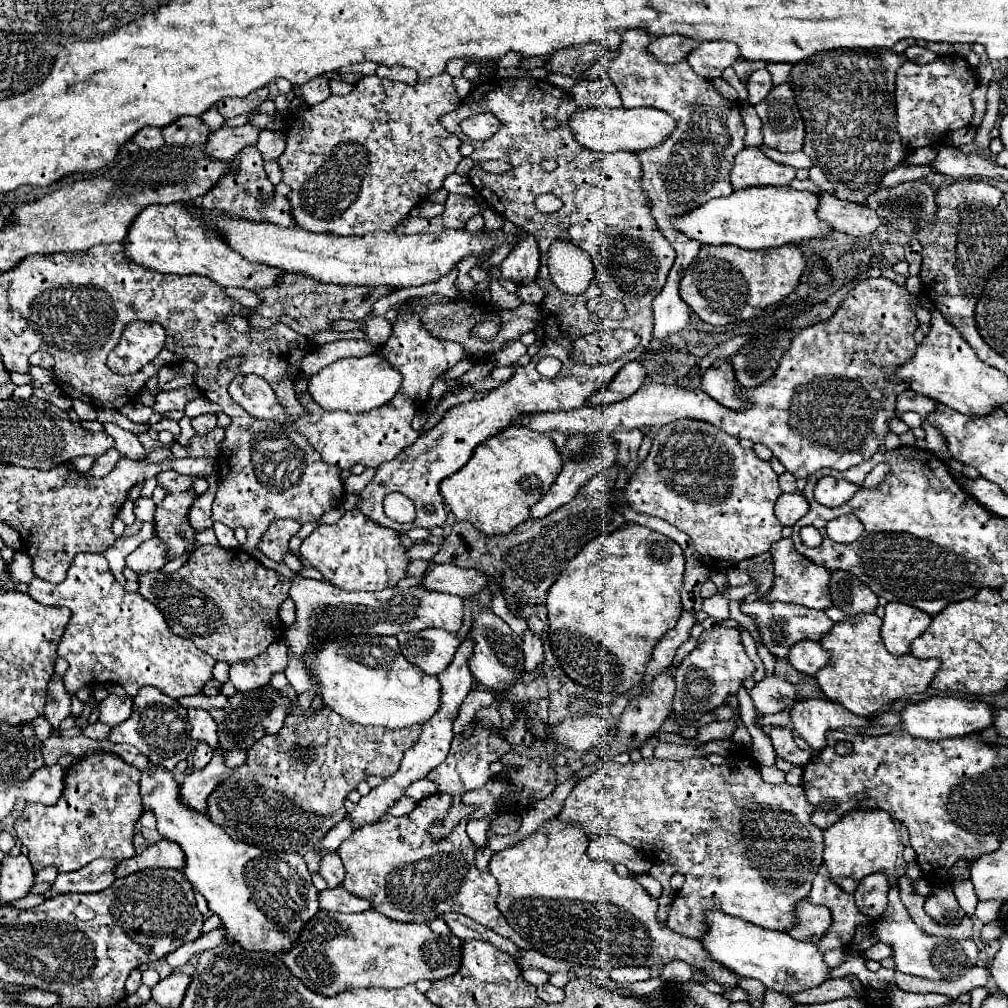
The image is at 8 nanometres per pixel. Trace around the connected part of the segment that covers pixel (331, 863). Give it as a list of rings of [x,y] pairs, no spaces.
[[[337,855],[335,857],[325,857],[323,859],[323,865],[319,869],[319,875],[327,881],[327,885],[331,889],[341,887],[343,877],[345,877],[345,869],[343,869],[343,863],[339,861],[339,857]]]

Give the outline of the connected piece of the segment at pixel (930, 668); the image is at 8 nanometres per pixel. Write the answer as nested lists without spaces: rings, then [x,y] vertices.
[[[855,615],[837,623],[835,629],[821,639],[821,645],[831,651],[831,661],[815,675],[815,679],[827,699],[843,703],[859,717],[877,717],[889,709],[893,701],[925,693],[935,673],[941,669],[939,659],[923,661],[913,655],[895,657],[887,653],[879,635],[879,623],[881,619],[877,615]]]

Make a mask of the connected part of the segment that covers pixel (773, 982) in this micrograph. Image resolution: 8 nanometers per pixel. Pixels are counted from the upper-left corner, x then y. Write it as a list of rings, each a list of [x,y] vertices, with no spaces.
[[[707,911],[705,917],[709,923],[707,937],[703,939],[705,949],[715,957],[715,961],[727,965],[733,973],[739,973],[739,977],[759,979],[767,989],[787,995],[819,987],[831,979],[831,967],[823,961],[823,953],[815,943],[797,941],[783,931],[761,929],[719,911]]]

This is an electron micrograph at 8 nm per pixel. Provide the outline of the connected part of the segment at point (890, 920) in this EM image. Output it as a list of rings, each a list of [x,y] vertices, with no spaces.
[[[897,887],[889,889],[889,905],[883,917],[875,923],[877,935],[881,943],[887,943],[891,947],[891,957],[895,959],[895,969],[907,975],[917,975],[925,979],[957,979],[967,969],[975,965],[977,957],[977,945],[973,941],[957,941],[947,937],[931,937],[923,933],[913,919],[909,917],[905,905],[899,899]]]

